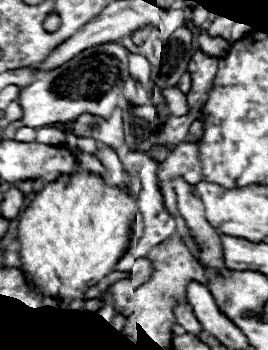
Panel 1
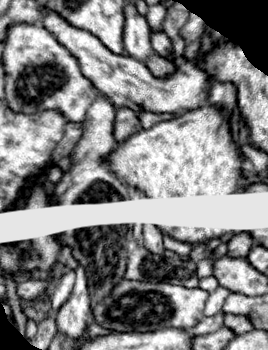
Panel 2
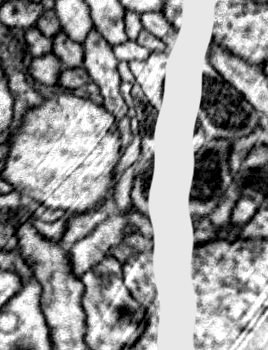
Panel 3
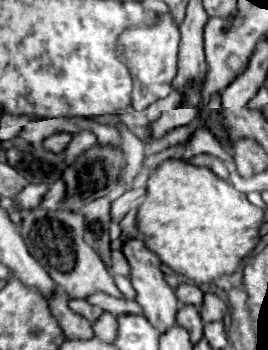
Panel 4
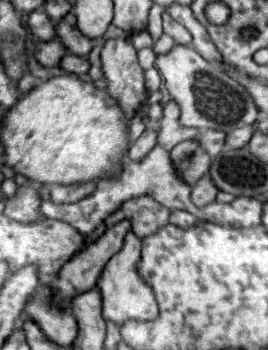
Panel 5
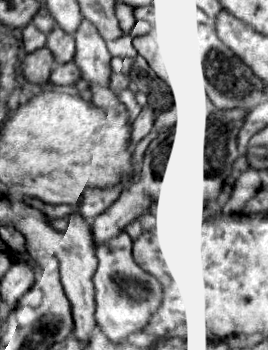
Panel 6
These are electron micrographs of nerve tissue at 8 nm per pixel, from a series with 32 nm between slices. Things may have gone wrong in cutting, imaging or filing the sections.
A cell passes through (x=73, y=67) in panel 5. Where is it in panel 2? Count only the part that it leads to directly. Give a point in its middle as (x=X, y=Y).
(x=239, y=245)

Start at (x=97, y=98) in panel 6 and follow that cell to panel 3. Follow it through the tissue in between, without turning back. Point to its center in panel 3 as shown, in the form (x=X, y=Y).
(x=102, y=65)

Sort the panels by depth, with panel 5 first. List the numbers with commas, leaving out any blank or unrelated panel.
5, 1, 4, 3, 6, 2

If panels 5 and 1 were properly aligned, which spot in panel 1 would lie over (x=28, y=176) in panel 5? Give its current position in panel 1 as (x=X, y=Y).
(x=93, y=284)

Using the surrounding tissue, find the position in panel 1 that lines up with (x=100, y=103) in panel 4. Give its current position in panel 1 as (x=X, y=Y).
(x=213, y=151)

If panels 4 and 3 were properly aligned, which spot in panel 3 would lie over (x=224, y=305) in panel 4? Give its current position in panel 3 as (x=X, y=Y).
(x=28, y=73)

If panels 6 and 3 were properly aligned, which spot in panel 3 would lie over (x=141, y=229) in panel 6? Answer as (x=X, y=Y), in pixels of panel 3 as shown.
(x=133, y=253)

